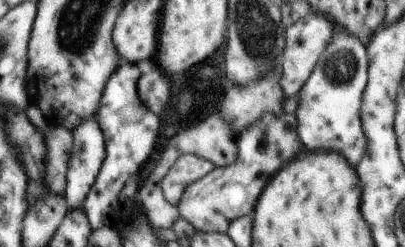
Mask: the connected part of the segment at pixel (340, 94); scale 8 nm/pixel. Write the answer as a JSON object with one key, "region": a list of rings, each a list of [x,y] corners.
{"region":[[[337,30],[299,91],[300,107],[296,111],[298,135],[308,149],[336,149],[346,157],[348,165],[356,167],[360,163],[366,151],[361,105],[369,80],[368,66],[367,47],[362,40]]]}

